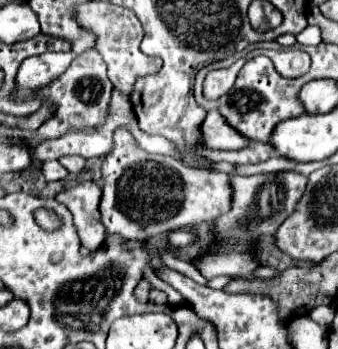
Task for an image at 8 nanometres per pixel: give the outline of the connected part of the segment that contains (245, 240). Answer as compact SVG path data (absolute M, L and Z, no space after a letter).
M278 171L278 173L260 173L260 175L234 175L232 177L232 193L234 203L230 213L216 219L216 237L218 247L212 247L212 251L196 261L196 267L206 279L218 277L218 275L230 275L230 277L244 277L252 279L250 273L258 267L254 255L252 255L252 241L258 235L274 235L274 231L284 223L288 215L296 209L296 203L300 201L300 195L304 193L304 187L308 185L308 175L302 175L298 171Z

